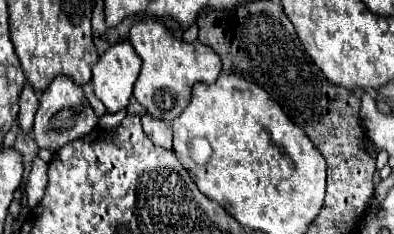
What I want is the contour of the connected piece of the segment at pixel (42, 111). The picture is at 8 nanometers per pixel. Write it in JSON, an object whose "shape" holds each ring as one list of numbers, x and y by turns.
{"shape":[[62,76,56,78,40,98,40,108,36,112,36,122,34,122,34,140,40,150,46,148,50,152,58,152,58,148,62,148,64,144,90,134,90,130,96,124,98,124,98,116,86,102,82,88,70,82,66,76]]}

